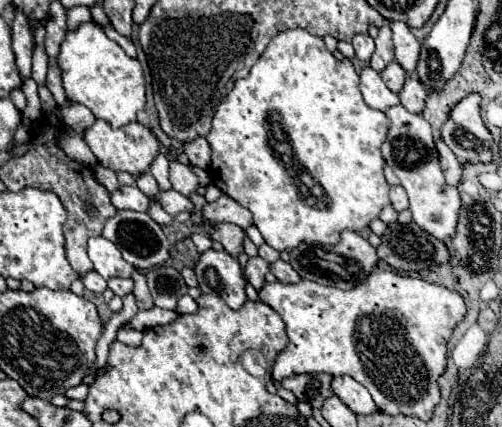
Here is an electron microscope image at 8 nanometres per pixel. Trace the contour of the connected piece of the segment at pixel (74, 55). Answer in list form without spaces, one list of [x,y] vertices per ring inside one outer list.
[[[85,22],[75,32],[67,32],[59,52],[59,66],[67,98],[85,104],[95,118],[107,120],[113,128],[135,122],[137,112],[145,108],[145,78],[139,60],[129,58],[95,22]]]

